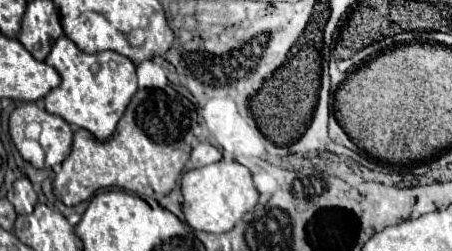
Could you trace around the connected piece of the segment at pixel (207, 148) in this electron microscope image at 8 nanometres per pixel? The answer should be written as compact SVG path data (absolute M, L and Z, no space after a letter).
M196 143L192 149L192 155L190 155L190 161L194 167L204 167L204 165L216 163L220 159L222 159L222 153L210 143Z

